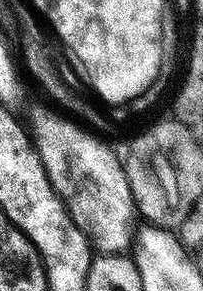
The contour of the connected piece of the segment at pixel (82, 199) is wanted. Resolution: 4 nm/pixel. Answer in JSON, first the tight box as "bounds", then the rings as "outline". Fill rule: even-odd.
{"bounds":[33,117,137,253],"outline":[[[59,117],[40,119],[35,133],[33,129],[33,140],[39,151],[39,158],[51,181],[51,186],[55,189],[55,194],[61,198],[73,223],[87,236],[88,242],[99,253],[123,253],[127,251],[127,248],[128,250],[132,248],[133,231],[131,235],[131,228],[134,227],[135,221],[137,222],[137,210],[133,191],[129,187],[127,167],[121,162],[114,148],[110,144],[107,146],[99,138],[102,136],[88,131],[82,124],[74,120],[71,121],[62,121]]]}

